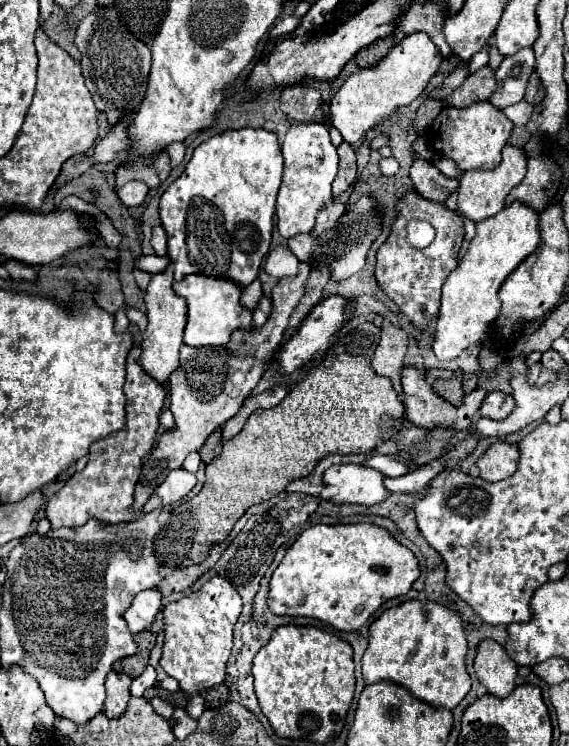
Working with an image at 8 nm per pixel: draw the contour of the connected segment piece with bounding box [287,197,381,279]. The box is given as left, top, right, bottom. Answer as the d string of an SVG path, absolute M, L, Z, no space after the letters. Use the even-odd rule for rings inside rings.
M361 197L355 203L355 209L347 211L345 215L341 215L337 227L331 229L331 231L327 231L327 235L321 235L319 239L315 239L311 233L307 233L307 235L295 235L295 239L287 241L289 249L293 251L293 255L299 261L309 261L311 267L325 263L325 265L331 267L331 273L333 273L335 279L347 279L353 273L357 273L357 271L363 269L367 251L369 251L371 243L375 241L375 237L381 231L381 219L379 219L377 213L379 211L371 203L371 199L369 197Z

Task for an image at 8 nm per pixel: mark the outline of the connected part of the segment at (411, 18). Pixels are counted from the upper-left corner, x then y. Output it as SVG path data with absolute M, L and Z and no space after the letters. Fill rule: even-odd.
M413 3L409 7L407 13L403 13L403 19L399 21L399 29L407 35L415 33L415 31L425 31L435 45L439 45L439 50L443 57L449 57L452 54L449 45L443 39L441 27L443 27L445 15L443 15L443 7L441 3Z

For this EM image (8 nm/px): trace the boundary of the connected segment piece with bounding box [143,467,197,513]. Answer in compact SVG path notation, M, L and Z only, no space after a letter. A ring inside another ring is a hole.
M175 469L167 475L167 479L153 491L153 495L149 497L147 505L143 507L143 511L153 511L157 507L167 507L179 499L183 499L197 483L195 473L187 471L187 469Z

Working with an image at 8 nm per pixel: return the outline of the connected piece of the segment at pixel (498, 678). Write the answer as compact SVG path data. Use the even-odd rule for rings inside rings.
M483 639L477 645L475 673L479 683L497 697L507 697L515 689L517 665L509 659L507 651L493 639Z

